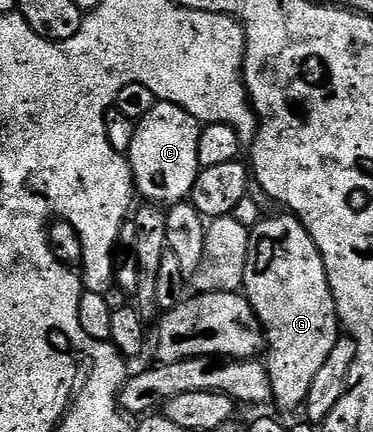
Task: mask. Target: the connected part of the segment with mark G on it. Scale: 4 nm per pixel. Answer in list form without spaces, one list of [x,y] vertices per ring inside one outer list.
[[[292,213],[273,215],[262,223],[252,224],[249,232],[249,252],[247,269],[243,273],[243,294],[248,299],[251,309],[257,314],[261,330],[265,333],[267,348],[267,366],[269,380],[273,390],[272,402],[278,403],[285,411],[304,408],[305,399],[309,396],[311,381],[315,381],[323,361],[331,355],[331,349],[339,342],[339,320],[335,297],[327,281],[327,269],[323,257],[307,229]]]

